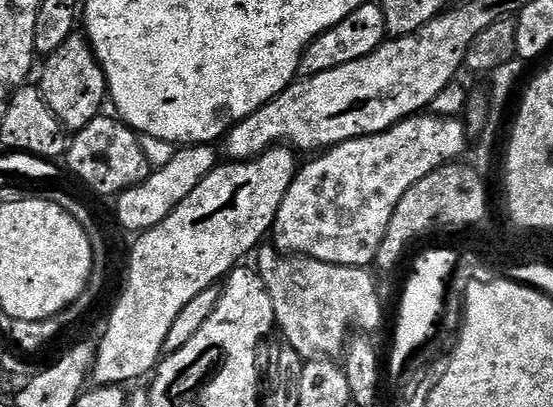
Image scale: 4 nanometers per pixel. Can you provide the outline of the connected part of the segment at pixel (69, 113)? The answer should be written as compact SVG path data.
M74 33L67 41L63 41L63 45L59 45L59 49L55 49L55 53L47 56L44 63L39 86L51 113L55 113L66 132L82 131L102 114L104 107L101 106L107 103L105 74L88 38L84 34Z

